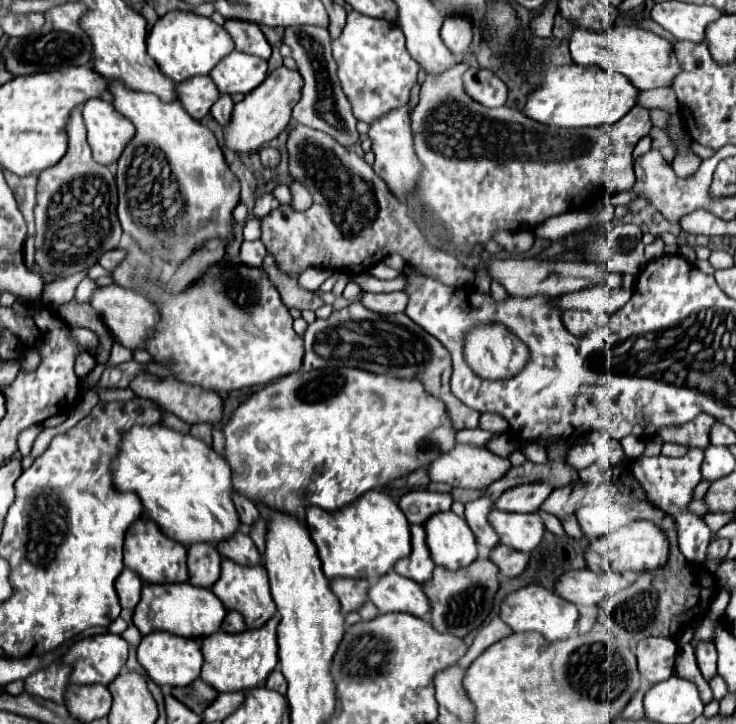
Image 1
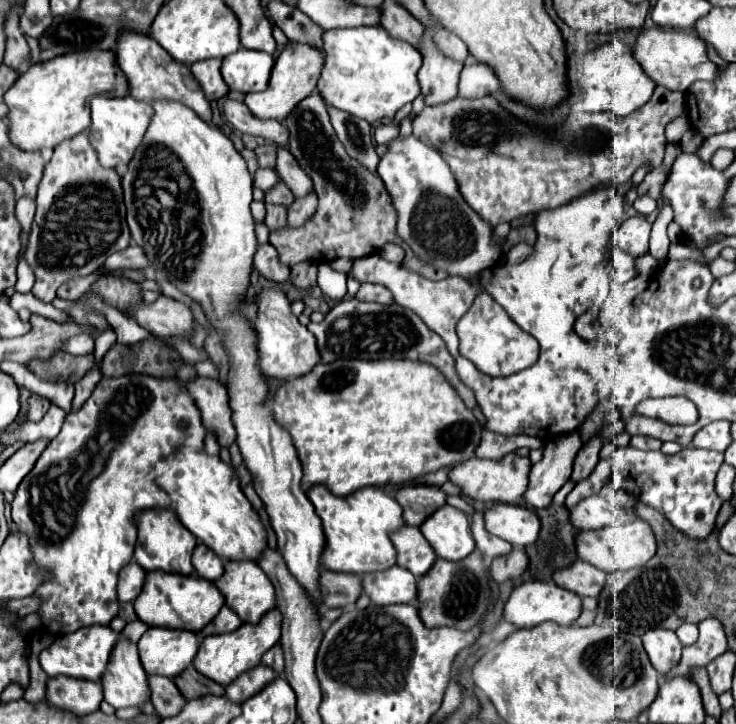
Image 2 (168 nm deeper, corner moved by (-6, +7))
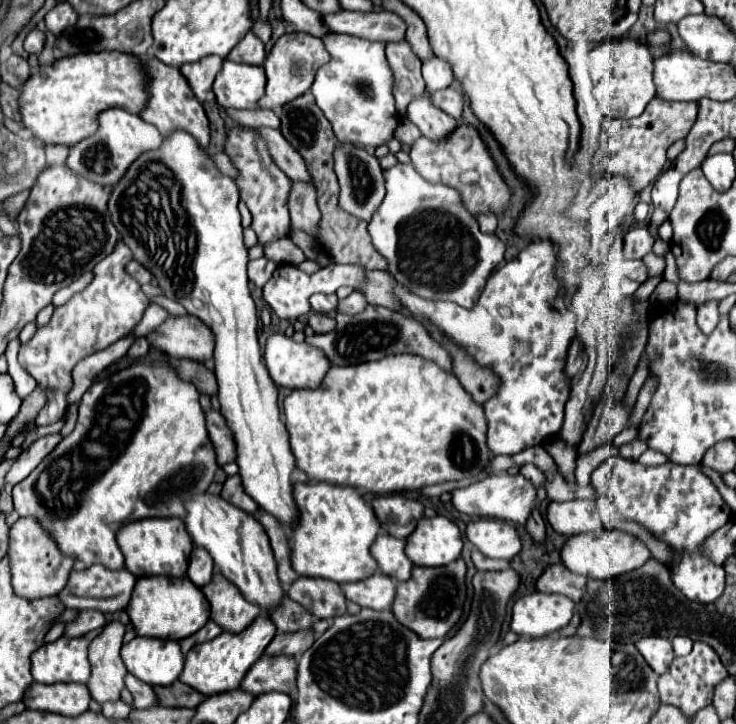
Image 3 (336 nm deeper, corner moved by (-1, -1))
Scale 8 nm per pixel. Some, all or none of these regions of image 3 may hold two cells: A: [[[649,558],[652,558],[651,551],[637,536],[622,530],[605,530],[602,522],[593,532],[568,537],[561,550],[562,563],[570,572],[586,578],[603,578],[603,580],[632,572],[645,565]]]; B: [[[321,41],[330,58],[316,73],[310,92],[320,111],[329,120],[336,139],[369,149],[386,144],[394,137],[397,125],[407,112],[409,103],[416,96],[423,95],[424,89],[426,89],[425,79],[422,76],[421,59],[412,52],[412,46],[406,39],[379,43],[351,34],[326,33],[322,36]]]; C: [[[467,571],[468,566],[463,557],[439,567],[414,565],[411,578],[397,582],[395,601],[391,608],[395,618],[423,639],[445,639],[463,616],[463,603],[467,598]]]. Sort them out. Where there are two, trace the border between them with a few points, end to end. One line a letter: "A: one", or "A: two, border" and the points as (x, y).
A: one
B: two, border (386, 43), (385, 56), (394, 76), (392, 93), (395, 108), (401, 117)
C: one

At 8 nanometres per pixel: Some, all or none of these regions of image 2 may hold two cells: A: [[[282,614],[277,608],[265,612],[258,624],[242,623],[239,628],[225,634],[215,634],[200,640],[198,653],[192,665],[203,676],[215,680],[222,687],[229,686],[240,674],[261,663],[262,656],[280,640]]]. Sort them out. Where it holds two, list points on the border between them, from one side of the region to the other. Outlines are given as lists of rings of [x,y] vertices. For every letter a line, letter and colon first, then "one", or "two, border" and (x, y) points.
A: one

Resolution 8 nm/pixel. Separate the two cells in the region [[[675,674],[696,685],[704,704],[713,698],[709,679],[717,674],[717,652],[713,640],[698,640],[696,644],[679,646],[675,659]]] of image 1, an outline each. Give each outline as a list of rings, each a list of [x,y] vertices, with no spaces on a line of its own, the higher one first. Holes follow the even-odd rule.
[[[698,640],[693,647],[699,671],[706,680],[709,680],[717,674],[716,646],[714,646],[713,640]]]
[[[692,643],[679,646],[675,659],[675,674],[688,681],[692,681],[696,685],[704,704],[712,700],[713,691],[710,687],[709,680],[706,680],[702,672],[699,671]]]

